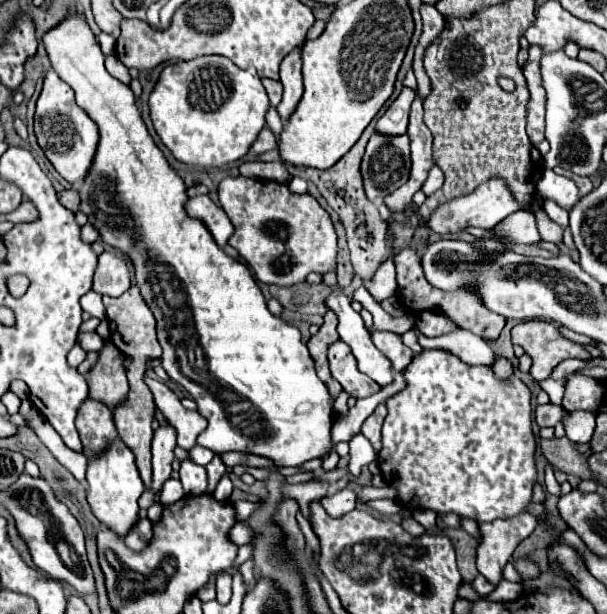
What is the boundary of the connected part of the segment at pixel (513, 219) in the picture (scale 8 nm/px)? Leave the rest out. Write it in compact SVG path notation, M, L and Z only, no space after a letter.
M519 211L509 215L509 219L497 223L493 229L475 229L475 227L465 227L467 233L475 237L483 235L497 235L503 241L509 243L539 243L539 231L535 225L535 215L531 211Z

